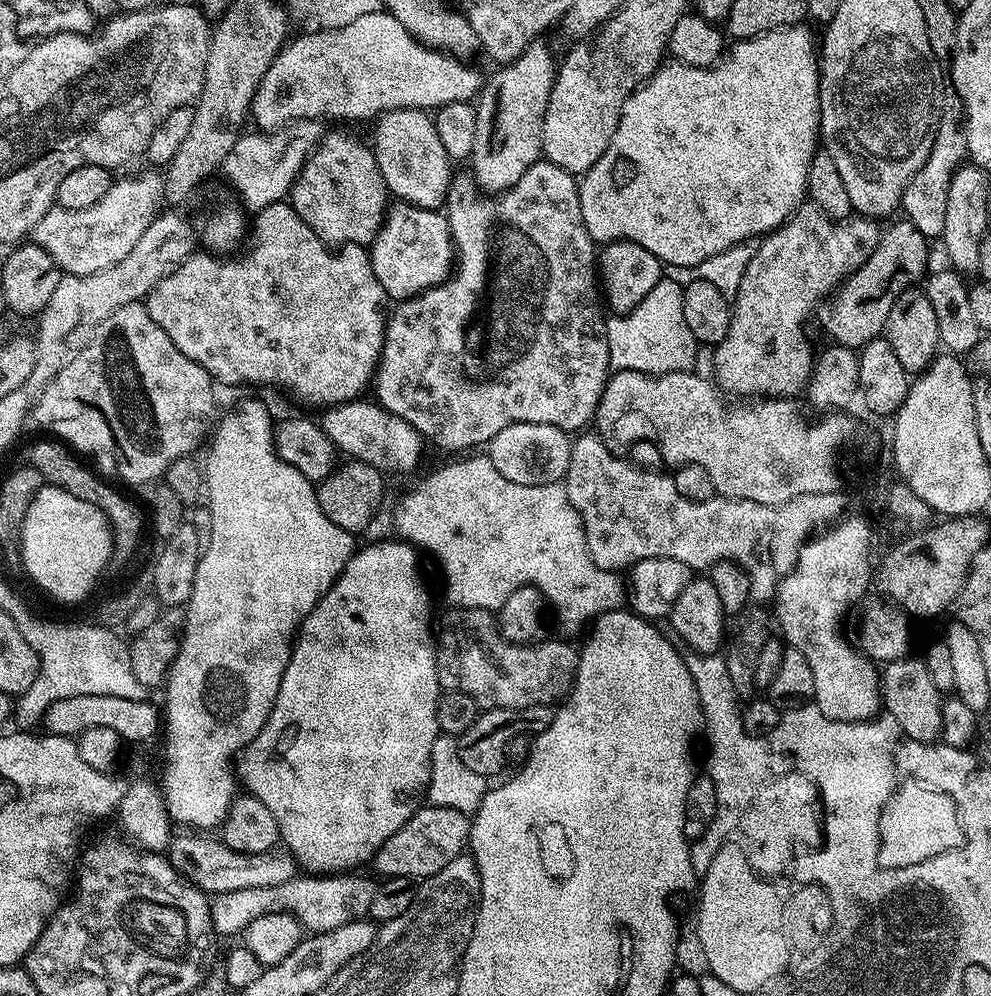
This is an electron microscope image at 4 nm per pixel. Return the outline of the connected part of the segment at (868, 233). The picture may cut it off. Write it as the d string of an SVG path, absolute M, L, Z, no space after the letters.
M808 202L803 206L796 209L792 213L790 219L787 221L786 226L781 226L776 229L775 232L763 237L759 241L758 247L755 249L753 257L750 258L749 265L746 266L745 274L742 276L741 285L738 286L734 299L731 301L730 307L732 309L732 321L730 322L730 330L726 334L724 341L718 345L715 345L714 351L716 352L712 356L712 372L711 375L715 380L715 383L719 385L725 393L731 394L731 392L737 392L737 397L740 398L792 398L795 397L795 392L805 387L808 380L811 378L812 367L814 361L814 349L812 350L812 344L808 341L804 332L804 323L808 320L808 315L812 312L812 307L825 298L831 297L832 293L836 291L838 285L847 280L853 272L856 272L866 262L866 258L870 258L870 254L878 246L880 237L882 235L882 228L875 219L872 218L852 218L847 222L841 222L839 220L832 220L821 212L815 204Z

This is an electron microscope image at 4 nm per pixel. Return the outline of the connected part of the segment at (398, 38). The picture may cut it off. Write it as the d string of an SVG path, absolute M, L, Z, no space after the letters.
M386 10L351 17L341 24L344 24L341 28L312 32L284 44L254 94L250 116L252 120L256 119L257 129L281 129L297 120L319 121L322 116L329 116L332 120L371 121L396 108L435 110L450 102L473 101L483 87L484 76L478 69L471 69L460 61L463 59L451 53L441 52L414 39Z

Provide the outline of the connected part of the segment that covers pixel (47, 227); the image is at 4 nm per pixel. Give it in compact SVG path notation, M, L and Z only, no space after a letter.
M159 171L144 172L141 176L128 176L125 180L113 179L112 185L94 202L82 210L70 210L54 206L32 227L30 236L69 276L85 276L122 262L138 238L146 234L146 226L154 222L161 211L164 178Z

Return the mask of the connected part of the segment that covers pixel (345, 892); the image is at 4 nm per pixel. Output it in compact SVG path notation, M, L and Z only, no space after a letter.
M352 872L341 874L300 874L296 879L273 888L251 888L234 890L213 895L212 930L217 937L236 936L244 927L267 912L291 912L309 933L338 930L352 921L368 916L370 898L373 897L375 883L364 876Z

